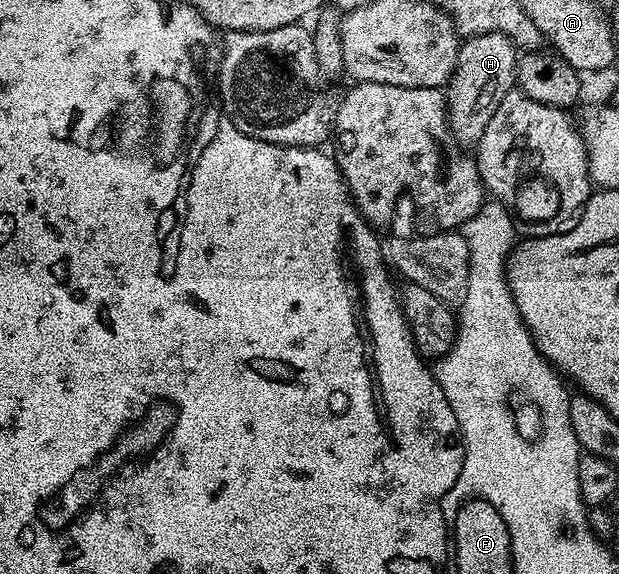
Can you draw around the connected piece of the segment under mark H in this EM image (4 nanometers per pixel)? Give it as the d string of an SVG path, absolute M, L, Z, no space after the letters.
M488 33L468 37L460 44L460 57L452 78L446 84L448 101L448 130L451 138L457 139L464 147L475 148L494 109L502 105L502 97L513 90L516 81L518 48L502 33Z

